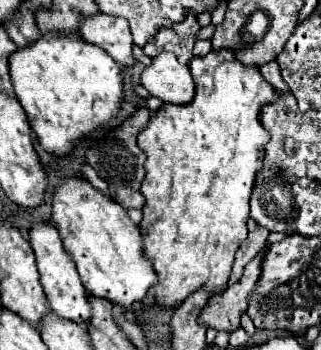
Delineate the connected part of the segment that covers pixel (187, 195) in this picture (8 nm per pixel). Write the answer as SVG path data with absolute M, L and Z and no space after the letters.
M211 50L205 56L193 56L189 62L191 76L195 80L195 98L191 104L163 104L149 118L145 130L141 130L137 144L145 152L145 178L141 182L141 194L145 196L143 220L139 224L143 236L145 258L151 260L157 284L149 290L143 302L135 302L133 308L145 310L145 306L173 308L181 304L189 294L199 288L207 288L209 296L219 296L227 288L231 264L237 248L247 238L249 198L253 180L261 170L261 158L269 132L261 126L261 106L277 98L275 88L261 76L259 66L245 66L233 58L233 50Z

